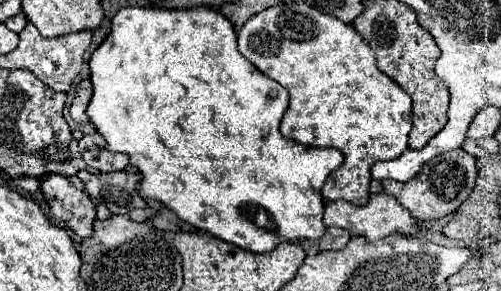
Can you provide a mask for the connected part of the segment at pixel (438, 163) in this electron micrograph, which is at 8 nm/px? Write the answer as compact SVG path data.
M462 148L446 152L442 156L432 158L422 166L422 170L412 178L410 182L396 182L396 180L382 180L384 192L394 196L414 218L426 222L426 220L438 220L458 210L458 206L470 196L470 190L474 188L476 180L476 160Z

